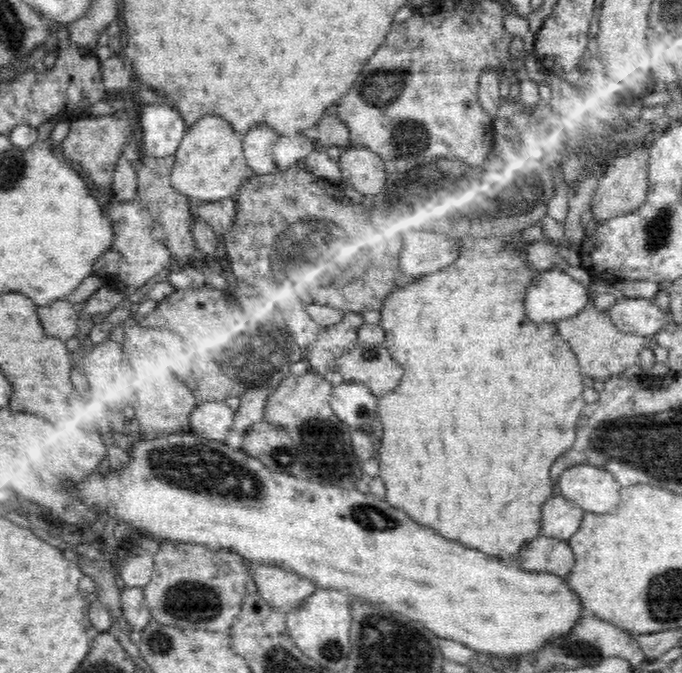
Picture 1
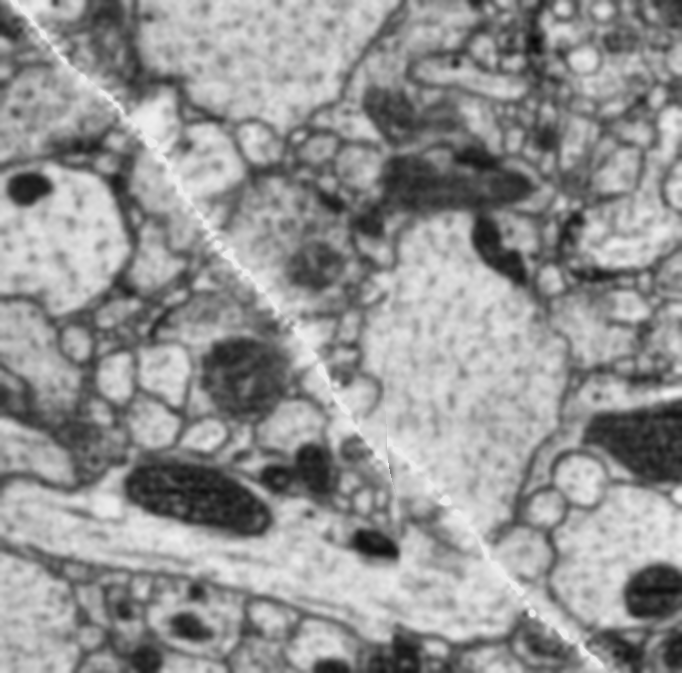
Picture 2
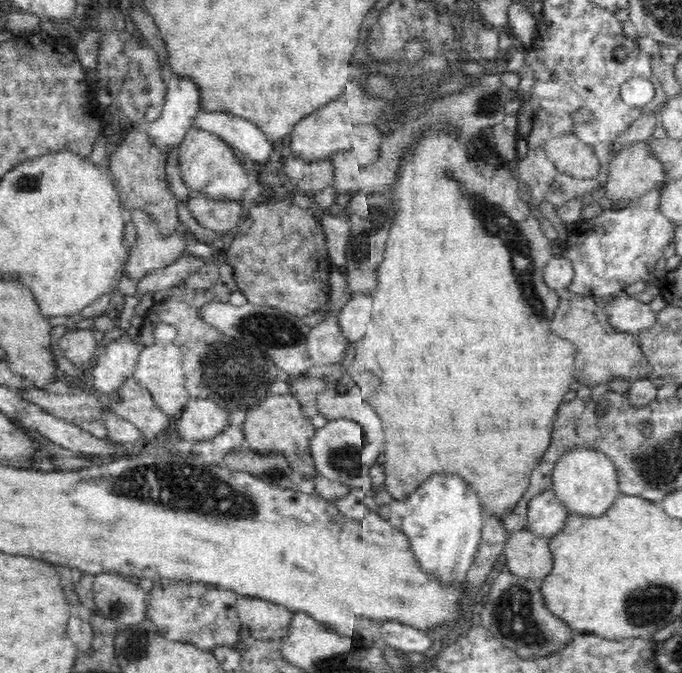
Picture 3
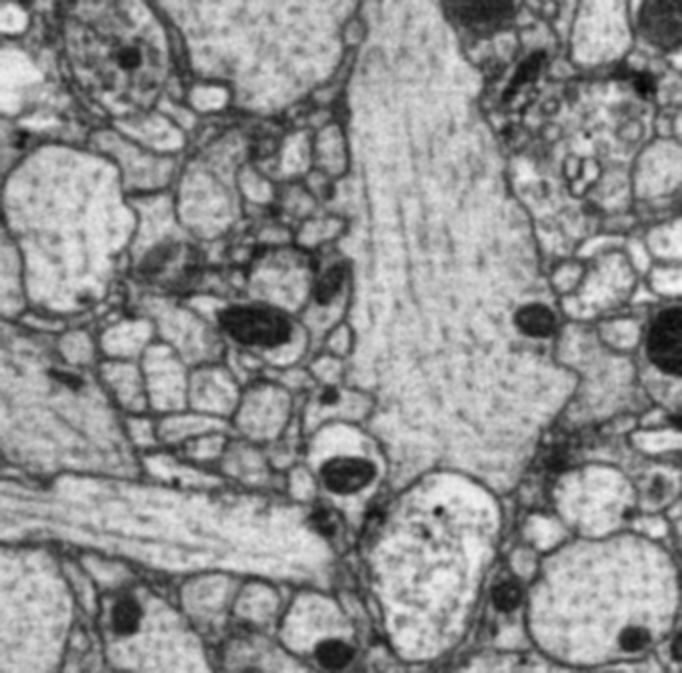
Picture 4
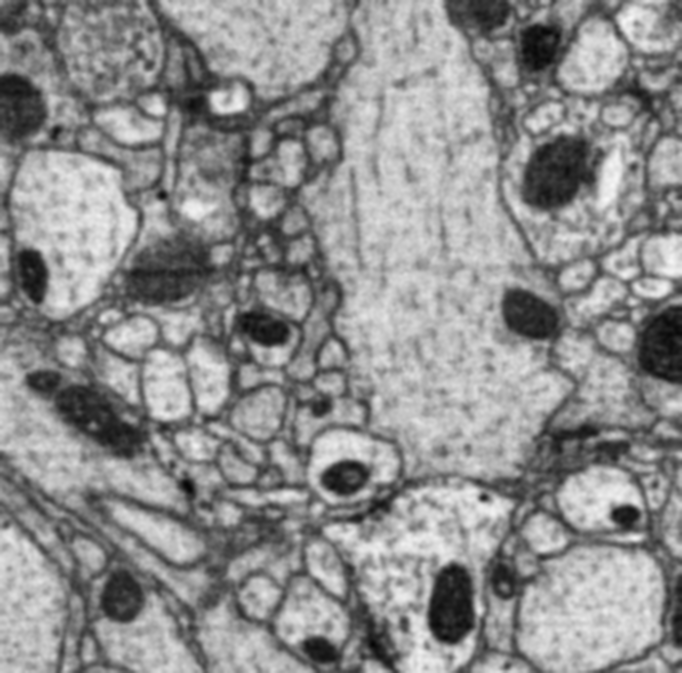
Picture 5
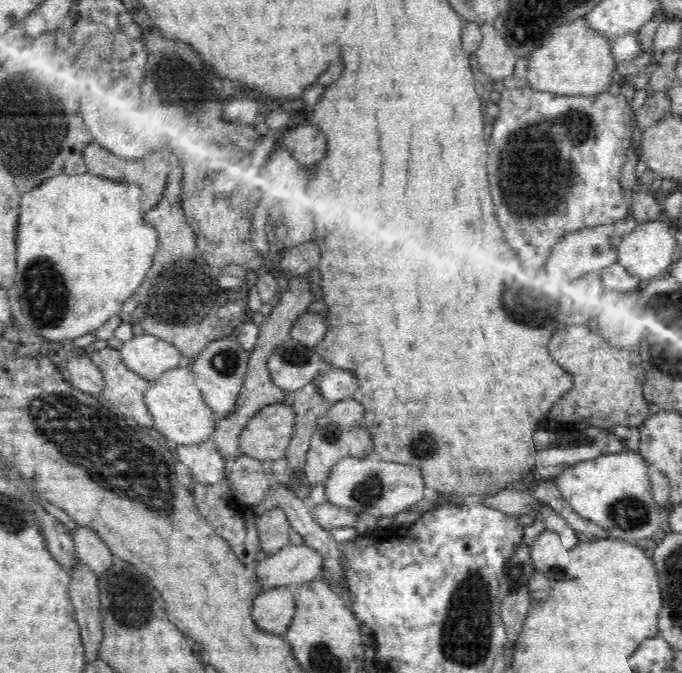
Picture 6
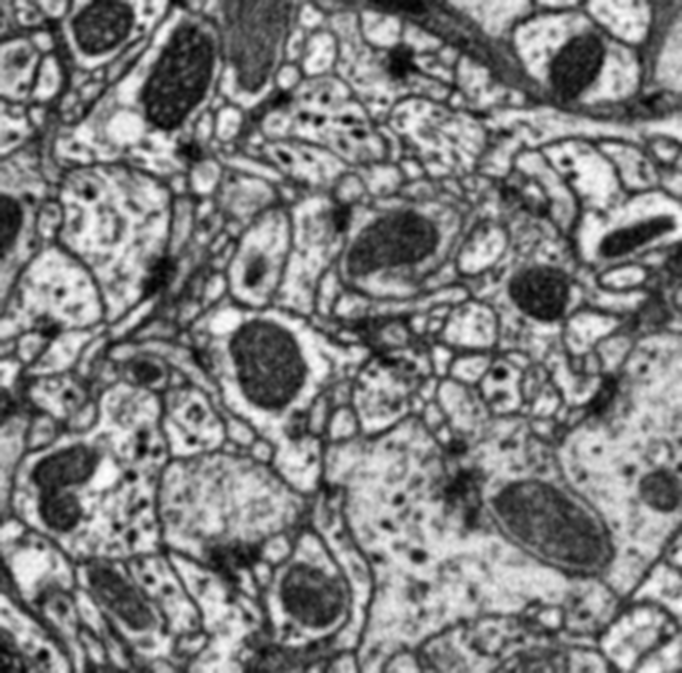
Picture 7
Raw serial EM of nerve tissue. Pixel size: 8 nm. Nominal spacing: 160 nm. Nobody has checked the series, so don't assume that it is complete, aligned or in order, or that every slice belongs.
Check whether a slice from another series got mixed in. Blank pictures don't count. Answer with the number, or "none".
7

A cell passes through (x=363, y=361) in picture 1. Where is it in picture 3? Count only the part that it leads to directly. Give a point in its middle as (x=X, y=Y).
(x=342, y=400)

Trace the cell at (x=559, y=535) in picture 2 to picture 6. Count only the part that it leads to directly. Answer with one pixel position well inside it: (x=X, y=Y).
(x=600, y=635)

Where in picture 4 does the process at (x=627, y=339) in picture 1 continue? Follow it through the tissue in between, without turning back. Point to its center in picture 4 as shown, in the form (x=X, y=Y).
(x=608, y=383)

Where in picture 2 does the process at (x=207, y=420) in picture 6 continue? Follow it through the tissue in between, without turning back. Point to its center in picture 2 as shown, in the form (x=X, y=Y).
(x=164, y=369)

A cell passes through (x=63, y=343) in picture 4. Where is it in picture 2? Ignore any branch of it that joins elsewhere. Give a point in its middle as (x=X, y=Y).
(x=77, y=342)

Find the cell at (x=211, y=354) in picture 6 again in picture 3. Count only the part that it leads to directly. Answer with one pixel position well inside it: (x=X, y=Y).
(x=200, y=420)

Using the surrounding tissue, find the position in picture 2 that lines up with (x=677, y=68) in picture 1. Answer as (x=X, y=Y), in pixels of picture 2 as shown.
(x=666, y=59)

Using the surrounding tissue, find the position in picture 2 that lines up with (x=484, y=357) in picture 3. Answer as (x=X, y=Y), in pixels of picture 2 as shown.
(x=480, y=352)

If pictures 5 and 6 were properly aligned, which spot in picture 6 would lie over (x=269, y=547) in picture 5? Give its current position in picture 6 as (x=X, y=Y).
(x=284, y=565)

